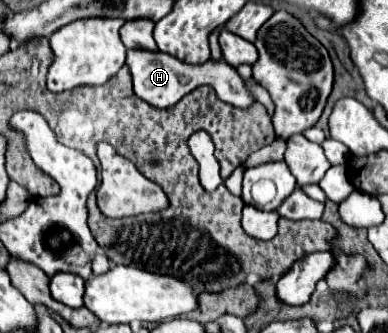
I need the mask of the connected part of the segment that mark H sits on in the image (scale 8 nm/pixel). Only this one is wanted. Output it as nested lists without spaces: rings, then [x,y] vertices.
[[[129,49],[127,51],[127,67],[133,75],[133,87],[135,95],[155,109],[169,109],[173,107],[181,97],[191,93],[193,89],[201,85],[211,85],[217,91],[217,97],[229,105],[235,105],[239,109],[247,109],[255,103],[251,91],[247,89],[245,81],[239,77],[235,69],[231,69],[225,61],[207,61],[203,65],[187,65],[179,59],[165,55],[165,53],[153,53],[145,49]]]

